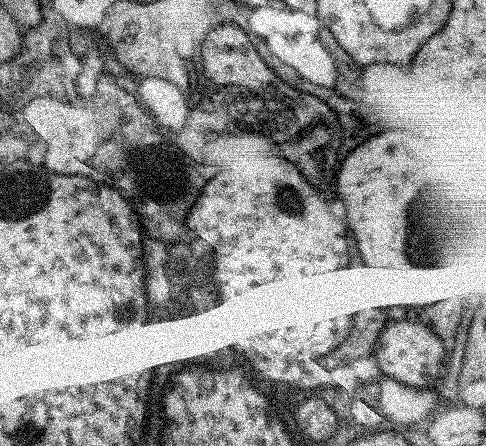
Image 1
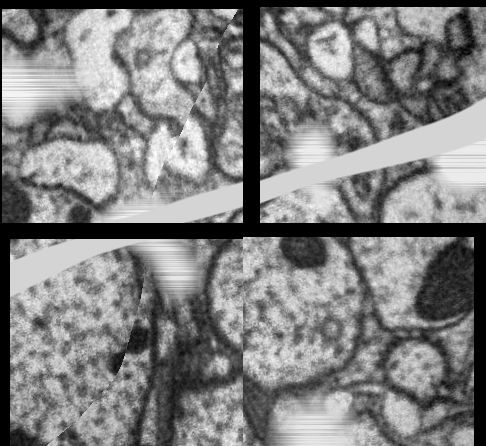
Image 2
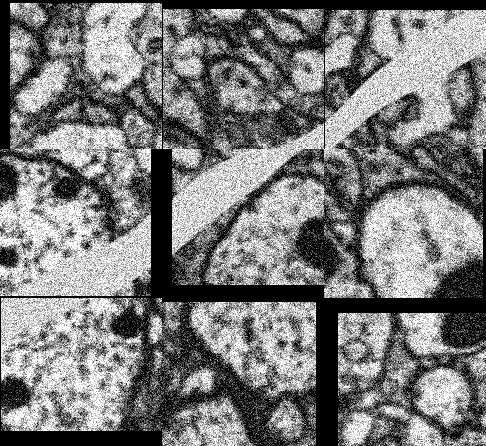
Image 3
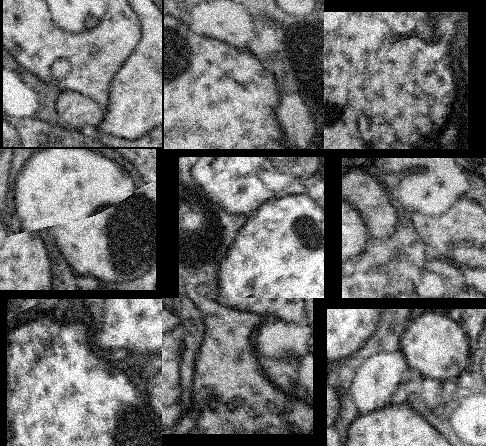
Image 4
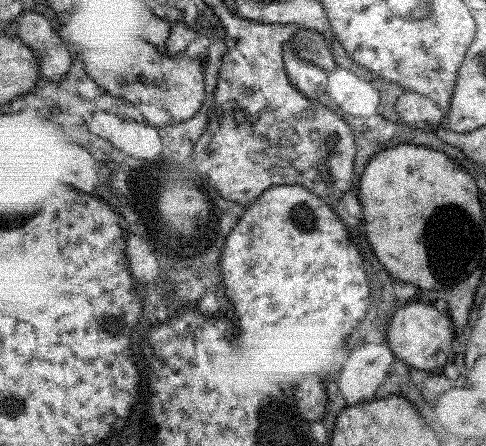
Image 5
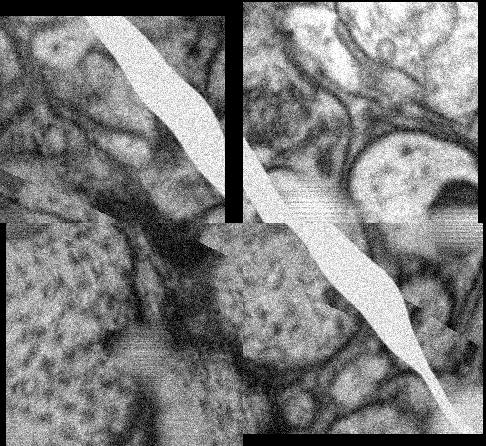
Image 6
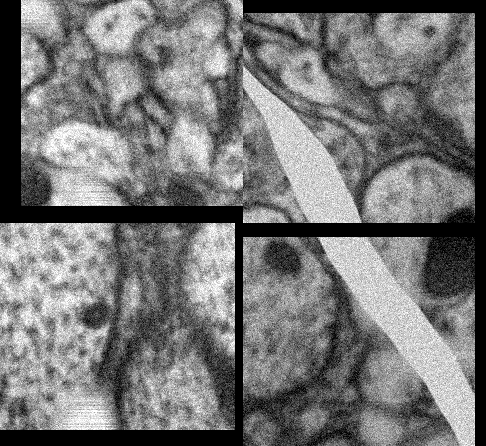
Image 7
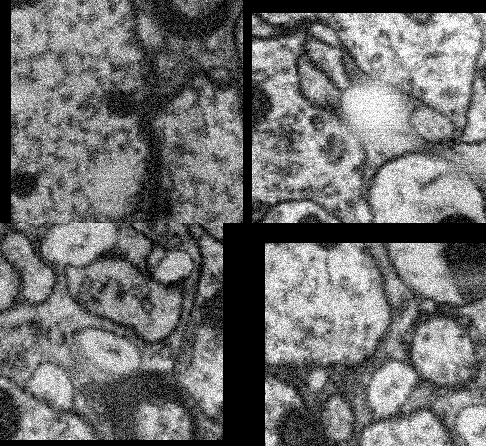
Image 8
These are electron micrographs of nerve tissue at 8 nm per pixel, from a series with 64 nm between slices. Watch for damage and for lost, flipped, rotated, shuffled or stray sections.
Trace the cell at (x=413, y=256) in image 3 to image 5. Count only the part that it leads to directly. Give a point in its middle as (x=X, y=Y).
(x=422, y=215)

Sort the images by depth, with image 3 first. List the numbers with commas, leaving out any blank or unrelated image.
3, 2, 7, 1, 6, 4, 5, 8

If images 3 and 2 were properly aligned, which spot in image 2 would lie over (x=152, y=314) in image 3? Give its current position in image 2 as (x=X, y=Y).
(x=160, y=326)

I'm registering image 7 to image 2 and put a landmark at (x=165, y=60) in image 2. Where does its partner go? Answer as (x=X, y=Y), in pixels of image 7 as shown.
(x=193, y=57)

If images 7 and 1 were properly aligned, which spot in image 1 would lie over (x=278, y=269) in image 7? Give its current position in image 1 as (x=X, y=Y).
(x=283, y=216)

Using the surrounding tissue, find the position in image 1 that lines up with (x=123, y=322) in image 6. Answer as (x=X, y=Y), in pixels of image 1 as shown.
(x=129, y=295)

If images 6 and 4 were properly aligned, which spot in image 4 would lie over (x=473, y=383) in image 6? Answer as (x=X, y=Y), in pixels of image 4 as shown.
(x=475, y=396)

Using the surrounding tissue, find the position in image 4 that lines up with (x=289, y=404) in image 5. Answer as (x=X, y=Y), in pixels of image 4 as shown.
(x=147, y=400)

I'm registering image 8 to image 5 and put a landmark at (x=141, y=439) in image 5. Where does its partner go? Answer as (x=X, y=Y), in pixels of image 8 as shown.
(x=151, y=216)

